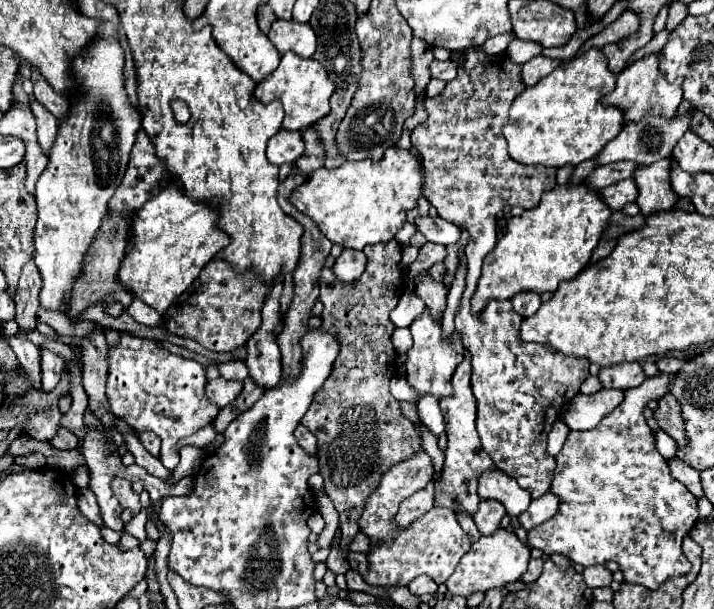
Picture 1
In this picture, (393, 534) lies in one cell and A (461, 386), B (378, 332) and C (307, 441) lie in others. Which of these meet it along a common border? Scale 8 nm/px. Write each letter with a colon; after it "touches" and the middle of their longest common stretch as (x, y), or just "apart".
A: touches (445, 506)
B: touches (378, 485)
C: apart

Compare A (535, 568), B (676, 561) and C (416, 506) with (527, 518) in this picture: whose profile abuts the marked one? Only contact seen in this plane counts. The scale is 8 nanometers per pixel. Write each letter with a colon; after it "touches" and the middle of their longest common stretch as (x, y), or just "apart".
A: apart
B: touches (553, 515)
C: apart

